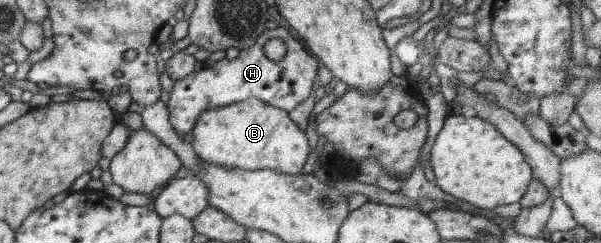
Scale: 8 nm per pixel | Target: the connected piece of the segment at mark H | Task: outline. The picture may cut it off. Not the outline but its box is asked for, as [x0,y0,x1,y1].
[166,27,320,133]

